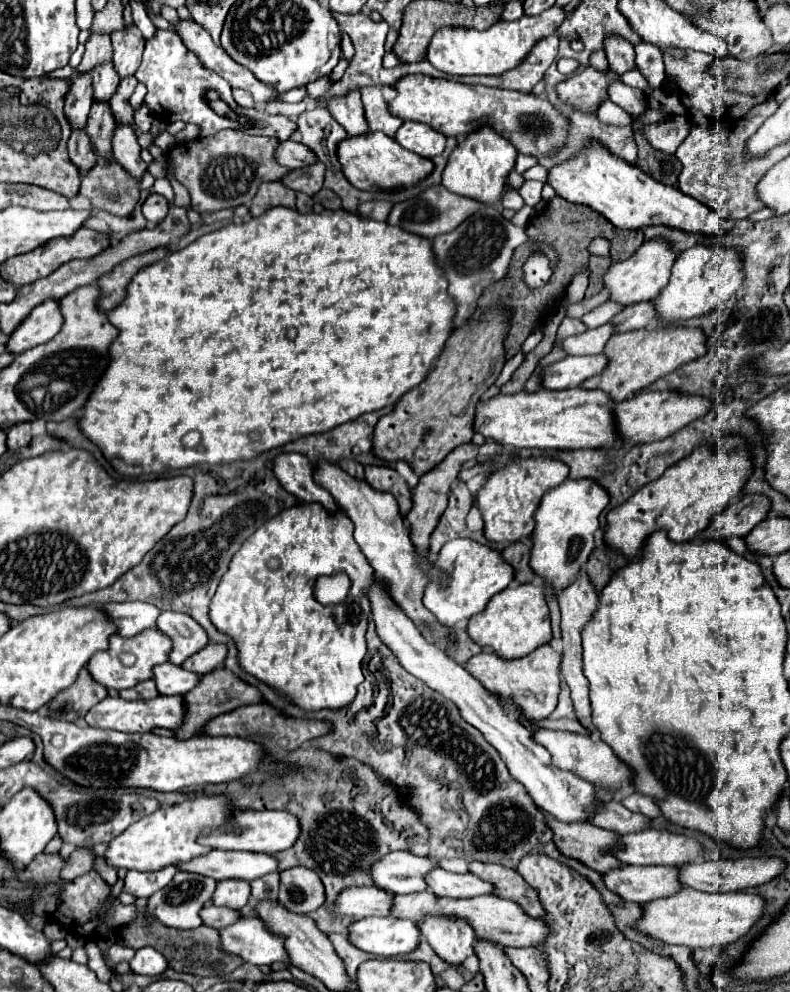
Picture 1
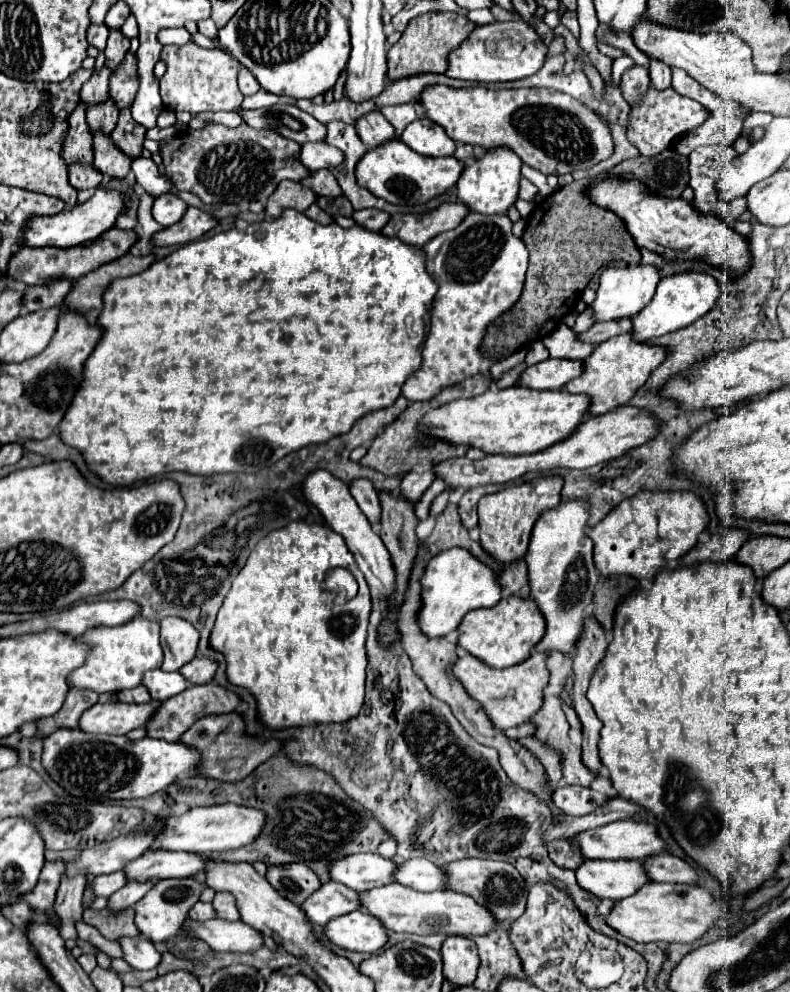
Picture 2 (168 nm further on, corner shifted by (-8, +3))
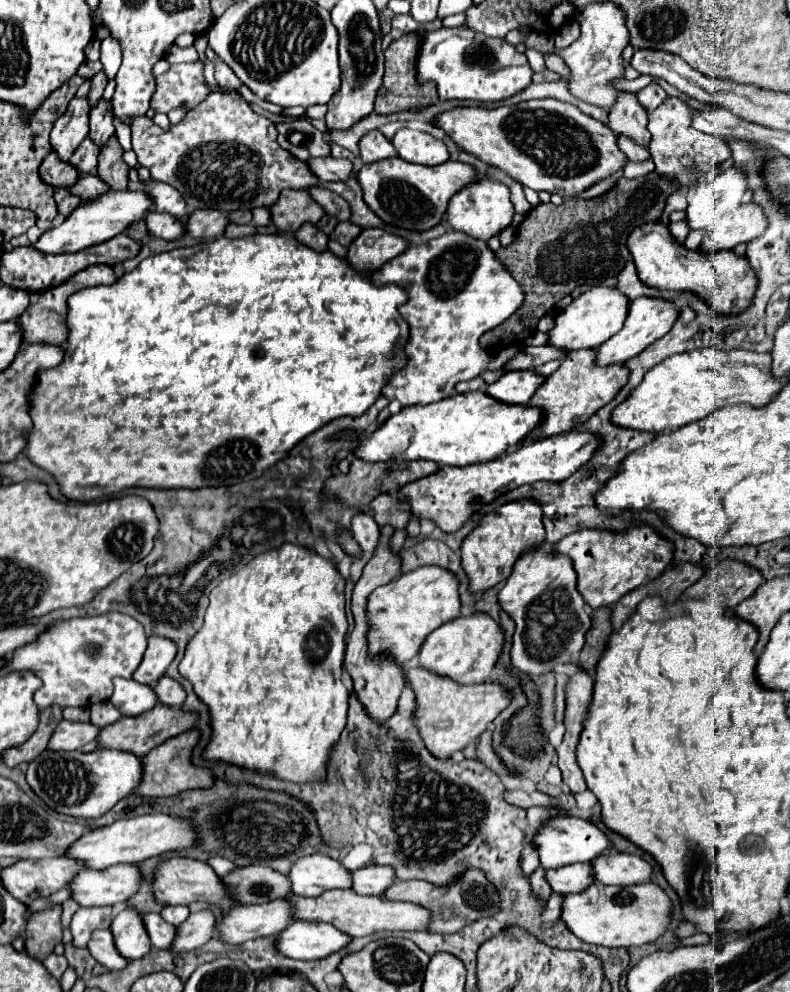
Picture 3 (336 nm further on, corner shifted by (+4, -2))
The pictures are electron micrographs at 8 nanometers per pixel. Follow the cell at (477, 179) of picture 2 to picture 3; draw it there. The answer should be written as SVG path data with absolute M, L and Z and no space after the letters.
M480 175L480 179L476 183L464 187L462 191L458 191L450 199L450 205L448 205L448 211L446 211L446 221L454 231L462 231L468 237L488 241L512 223L514 207L510 203L508 195L510 193L508 193L508 187L504 183Z

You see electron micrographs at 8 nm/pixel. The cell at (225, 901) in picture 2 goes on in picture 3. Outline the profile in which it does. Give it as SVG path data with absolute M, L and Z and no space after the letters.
M198 911L190 913L190 917L176 929L176 939L168 951L172 953L188 953L202 947L206 941L212 939L216 917L212 911Z

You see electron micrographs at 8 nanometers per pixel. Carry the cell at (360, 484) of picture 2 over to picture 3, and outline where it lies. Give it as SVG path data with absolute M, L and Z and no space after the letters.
M358 513L352 519L352 535L356 539L356 543L360 545L360 549L364 551L364 555L372 555L378 539L380 539L380 529L376 527L376 521L372 519L370 513Z

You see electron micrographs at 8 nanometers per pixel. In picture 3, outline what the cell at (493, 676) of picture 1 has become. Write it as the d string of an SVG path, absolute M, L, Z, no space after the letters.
M402 667L406 681L410 683L416 709L414 709L414 725L424 739L424 745L436 759L446 759L454 751L462 751L468 743L476 741L482 731L486 731L488 723L510 703L510 695L496 683L480 683L480 685L458 685L446 677L432 675L422 667Z

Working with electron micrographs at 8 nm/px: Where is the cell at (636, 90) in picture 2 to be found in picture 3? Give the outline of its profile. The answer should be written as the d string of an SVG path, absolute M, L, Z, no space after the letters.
M622 93L620 99L610 109L608 127L624 137L630 137L636 145L648 149L650 135L648 135L648 113L642 109L634 93Z

